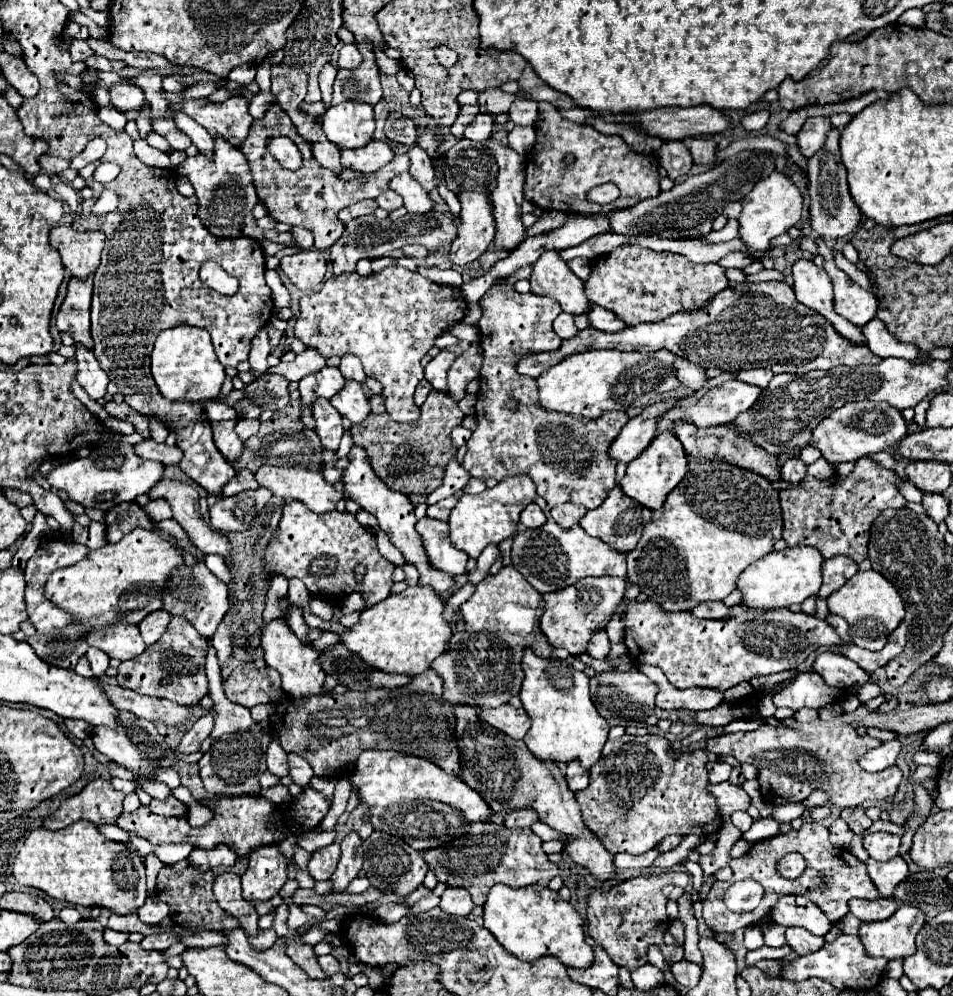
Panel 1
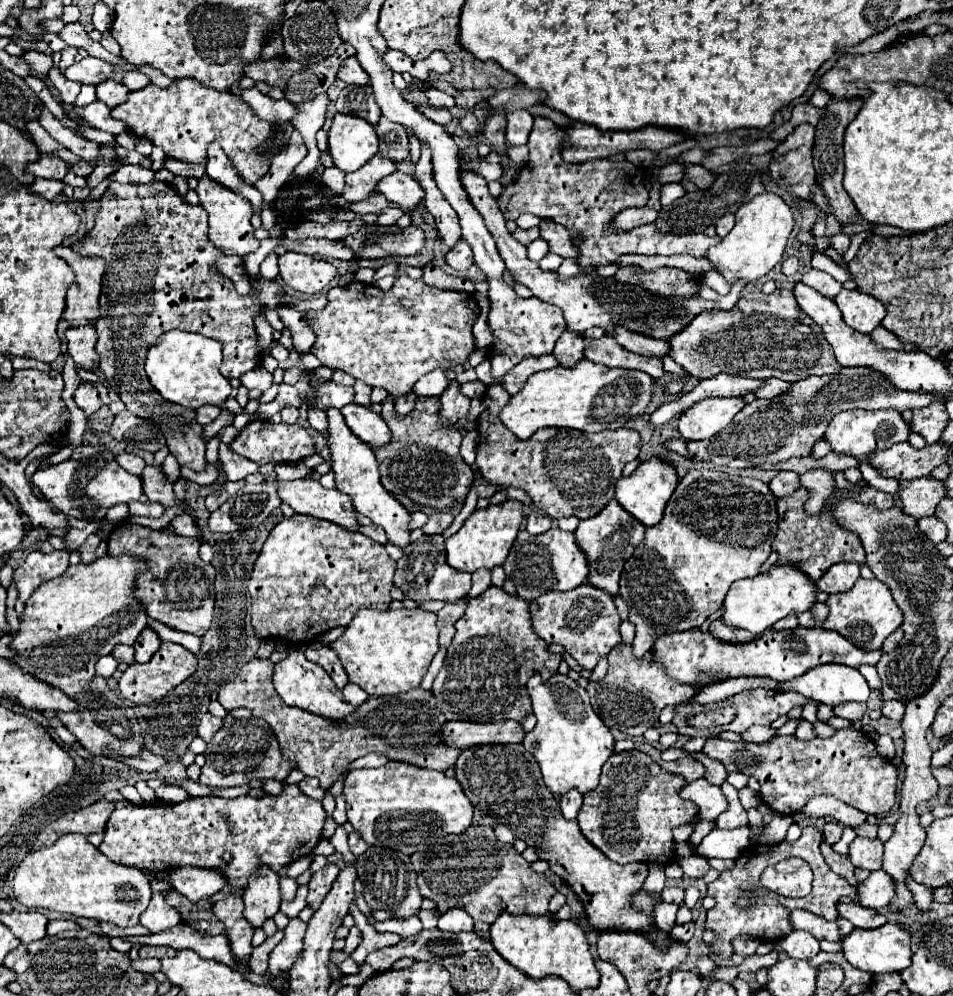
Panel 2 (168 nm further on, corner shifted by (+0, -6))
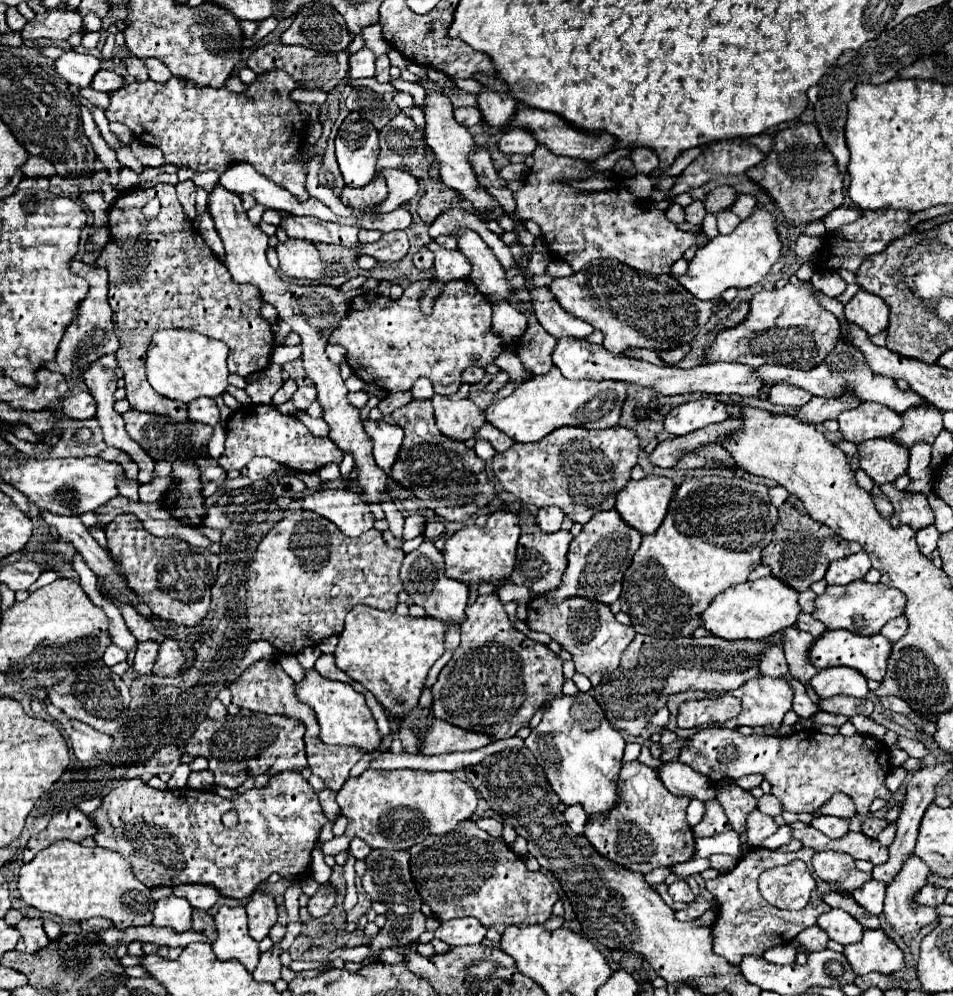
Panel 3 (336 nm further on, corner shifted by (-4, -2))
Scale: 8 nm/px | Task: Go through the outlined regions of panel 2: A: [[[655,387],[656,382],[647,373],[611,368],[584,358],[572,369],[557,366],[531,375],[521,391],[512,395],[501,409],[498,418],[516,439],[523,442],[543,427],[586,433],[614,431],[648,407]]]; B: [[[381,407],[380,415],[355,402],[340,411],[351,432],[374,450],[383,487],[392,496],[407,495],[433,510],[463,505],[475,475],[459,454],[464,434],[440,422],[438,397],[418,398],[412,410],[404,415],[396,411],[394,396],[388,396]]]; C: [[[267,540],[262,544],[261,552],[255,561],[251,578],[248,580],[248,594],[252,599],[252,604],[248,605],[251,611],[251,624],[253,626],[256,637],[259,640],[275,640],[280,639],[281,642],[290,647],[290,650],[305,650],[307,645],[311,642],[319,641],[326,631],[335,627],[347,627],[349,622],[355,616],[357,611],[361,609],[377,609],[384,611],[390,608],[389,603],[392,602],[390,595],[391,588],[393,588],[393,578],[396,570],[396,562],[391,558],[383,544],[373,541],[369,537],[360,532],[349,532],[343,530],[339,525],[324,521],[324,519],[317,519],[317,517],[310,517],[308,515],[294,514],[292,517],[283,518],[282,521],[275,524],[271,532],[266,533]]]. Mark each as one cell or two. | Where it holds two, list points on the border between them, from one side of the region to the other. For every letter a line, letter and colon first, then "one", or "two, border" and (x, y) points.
A: one
B: two, border (380, 413), (391, 436), (386, 445), (374, 450)
C: one

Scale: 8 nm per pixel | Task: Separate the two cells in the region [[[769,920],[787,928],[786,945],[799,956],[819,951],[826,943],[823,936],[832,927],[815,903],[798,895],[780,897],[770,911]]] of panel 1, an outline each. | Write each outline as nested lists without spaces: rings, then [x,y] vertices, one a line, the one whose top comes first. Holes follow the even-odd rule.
[[[798,895],[780,897],[770,911],[769,920],[786,928],[803,927],[818,936],[826,935],[832,927],[831,921],[815,903]]]
[[[788,927],[786,931],[786,945],[790,945],[792,951],[799,956],[819,951],[826,943],[823,938],[823,936],[812,935],[803,927]]]

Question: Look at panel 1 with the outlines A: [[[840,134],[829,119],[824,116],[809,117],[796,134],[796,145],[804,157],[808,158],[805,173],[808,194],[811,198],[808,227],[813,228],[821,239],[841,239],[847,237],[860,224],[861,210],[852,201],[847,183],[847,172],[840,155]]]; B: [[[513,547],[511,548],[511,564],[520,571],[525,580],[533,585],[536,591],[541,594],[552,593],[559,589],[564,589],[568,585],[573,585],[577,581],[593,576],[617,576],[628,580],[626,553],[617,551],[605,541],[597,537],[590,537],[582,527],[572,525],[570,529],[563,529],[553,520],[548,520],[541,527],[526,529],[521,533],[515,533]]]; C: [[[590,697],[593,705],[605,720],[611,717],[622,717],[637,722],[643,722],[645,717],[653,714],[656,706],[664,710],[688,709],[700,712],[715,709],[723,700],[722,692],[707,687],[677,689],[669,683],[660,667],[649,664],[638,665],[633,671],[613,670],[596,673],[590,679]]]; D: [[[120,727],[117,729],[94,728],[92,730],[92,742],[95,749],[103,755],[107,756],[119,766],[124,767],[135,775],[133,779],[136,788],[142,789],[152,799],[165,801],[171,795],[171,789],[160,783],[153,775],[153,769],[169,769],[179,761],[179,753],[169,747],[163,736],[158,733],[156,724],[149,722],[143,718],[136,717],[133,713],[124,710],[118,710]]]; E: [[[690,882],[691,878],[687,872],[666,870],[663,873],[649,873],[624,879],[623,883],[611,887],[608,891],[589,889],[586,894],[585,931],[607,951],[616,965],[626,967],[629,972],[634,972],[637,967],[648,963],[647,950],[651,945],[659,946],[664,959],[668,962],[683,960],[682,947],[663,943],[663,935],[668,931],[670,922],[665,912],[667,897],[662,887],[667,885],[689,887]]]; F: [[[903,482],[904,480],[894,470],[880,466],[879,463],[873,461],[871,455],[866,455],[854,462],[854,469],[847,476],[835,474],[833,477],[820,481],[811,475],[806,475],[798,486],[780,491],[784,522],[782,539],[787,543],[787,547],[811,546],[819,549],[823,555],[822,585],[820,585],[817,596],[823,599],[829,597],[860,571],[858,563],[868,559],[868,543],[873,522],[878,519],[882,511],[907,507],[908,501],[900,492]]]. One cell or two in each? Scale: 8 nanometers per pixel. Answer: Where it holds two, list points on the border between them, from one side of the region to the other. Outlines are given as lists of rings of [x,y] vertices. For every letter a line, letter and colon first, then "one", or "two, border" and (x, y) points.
A: two, border (834, 128), (826, 136), (824, 145), (808, 158)
B: one
C: two, border (636, 669), (646, 674), (656, 684), (657, 692), (654, 697), (656, 705)
D: one
E: one
F: two, border (824, 560), (841, 555), (847, 556), (857, 564)

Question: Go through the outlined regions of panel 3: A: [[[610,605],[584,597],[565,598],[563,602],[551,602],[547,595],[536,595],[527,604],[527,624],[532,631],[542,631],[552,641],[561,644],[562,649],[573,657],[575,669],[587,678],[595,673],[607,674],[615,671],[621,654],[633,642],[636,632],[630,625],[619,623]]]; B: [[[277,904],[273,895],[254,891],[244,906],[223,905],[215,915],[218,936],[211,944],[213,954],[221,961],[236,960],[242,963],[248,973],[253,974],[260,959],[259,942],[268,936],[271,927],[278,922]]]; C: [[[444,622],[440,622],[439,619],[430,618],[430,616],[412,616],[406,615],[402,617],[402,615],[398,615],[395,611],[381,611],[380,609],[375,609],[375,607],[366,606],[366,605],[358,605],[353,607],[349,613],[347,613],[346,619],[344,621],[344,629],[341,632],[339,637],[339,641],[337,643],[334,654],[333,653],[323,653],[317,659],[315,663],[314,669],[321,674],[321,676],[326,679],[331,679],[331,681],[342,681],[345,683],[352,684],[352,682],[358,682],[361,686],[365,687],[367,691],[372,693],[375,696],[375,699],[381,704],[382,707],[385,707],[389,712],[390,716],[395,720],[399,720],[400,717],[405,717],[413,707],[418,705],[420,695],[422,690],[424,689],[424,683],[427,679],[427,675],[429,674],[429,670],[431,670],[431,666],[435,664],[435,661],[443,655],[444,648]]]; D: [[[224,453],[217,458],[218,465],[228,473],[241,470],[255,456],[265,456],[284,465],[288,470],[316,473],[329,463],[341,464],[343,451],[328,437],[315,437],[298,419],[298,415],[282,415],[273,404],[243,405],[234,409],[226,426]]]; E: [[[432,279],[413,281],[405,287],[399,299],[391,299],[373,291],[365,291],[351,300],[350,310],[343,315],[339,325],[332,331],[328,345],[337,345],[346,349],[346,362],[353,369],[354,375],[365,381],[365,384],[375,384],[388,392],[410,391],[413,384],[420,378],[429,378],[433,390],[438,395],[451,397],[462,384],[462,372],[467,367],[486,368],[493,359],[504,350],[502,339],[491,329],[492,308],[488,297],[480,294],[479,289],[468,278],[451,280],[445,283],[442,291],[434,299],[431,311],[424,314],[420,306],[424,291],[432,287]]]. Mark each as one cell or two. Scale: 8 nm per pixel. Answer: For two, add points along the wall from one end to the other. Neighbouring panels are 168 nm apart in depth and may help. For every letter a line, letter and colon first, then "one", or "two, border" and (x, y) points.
A: one
B: two, border (244, 906), (247, 915), (248, 932), (258, 942)
C: two, border (334, 654), (335, 665), (352, 681)
D: one
E: one

